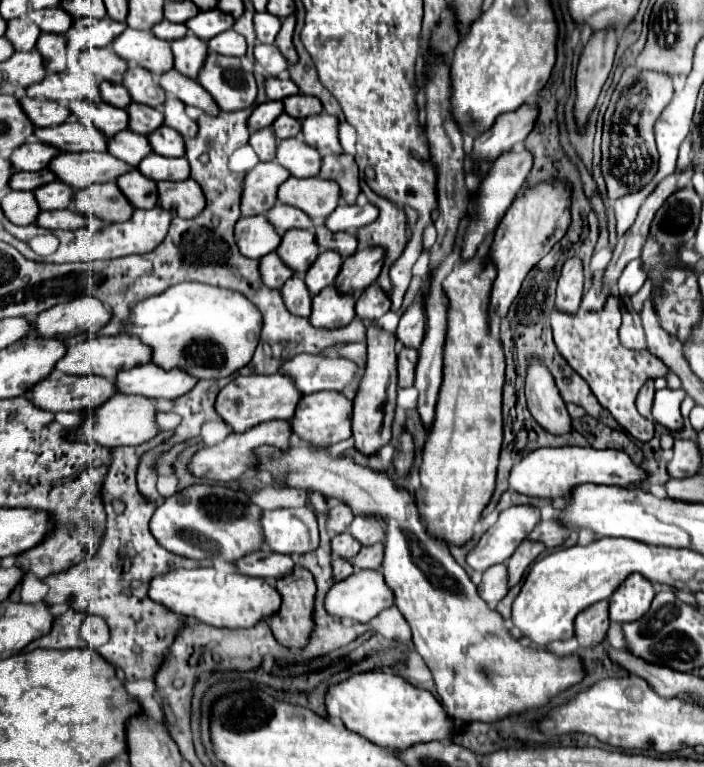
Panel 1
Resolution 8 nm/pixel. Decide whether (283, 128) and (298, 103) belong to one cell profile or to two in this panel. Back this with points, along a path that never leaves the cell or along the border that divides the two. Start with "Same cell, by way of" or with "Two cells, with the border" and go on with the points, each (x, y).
Two cells, with the border (284, 111), (287, 114), (289, 114), (289, 116), (292, 116), (293, 118), (296, 118), (297, 120), (301, 121)

